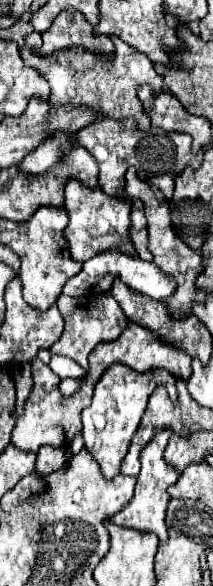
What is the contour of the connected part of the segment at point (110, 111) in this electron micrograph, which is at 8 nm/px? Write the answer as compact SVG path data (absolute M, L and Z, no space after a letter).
M114 39L114 61L98 59L94 53L84 53L84 49L64 49L62 53L52 53L50 57L42 57L40 53L32 51L32 47L22 47L20 55L26 65L40 71L40 75L50 85L50 97L48 103L52 107L62 105L84 105L90 109L96 109L100 117L110 119L134 119L136 127L142 131L148 131L152 125L148 117L142 113L142 103L136 95L138 85L150 85L154 93L162 93L164 81L154 71L154 65L144 53L138 53L136 49L130 49L124 41Z

